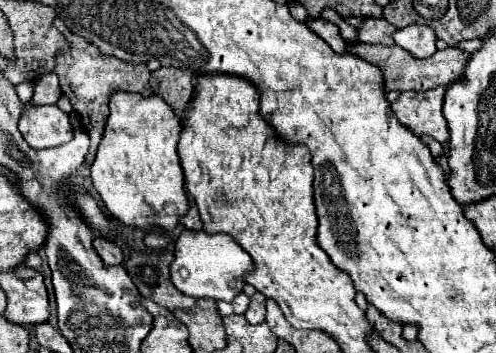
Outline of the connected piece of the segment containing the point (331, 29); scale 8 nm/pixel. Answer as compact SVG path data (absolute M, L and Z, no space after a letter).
M311 19L311 21L307 23L307 27L309 27L311 31L315 31L323 41L327 41L329 47L331 47L335 53L343 53L343 51L345 51L345 41L341 39L337 25L333 25L333 23L325 21L325 19Z

